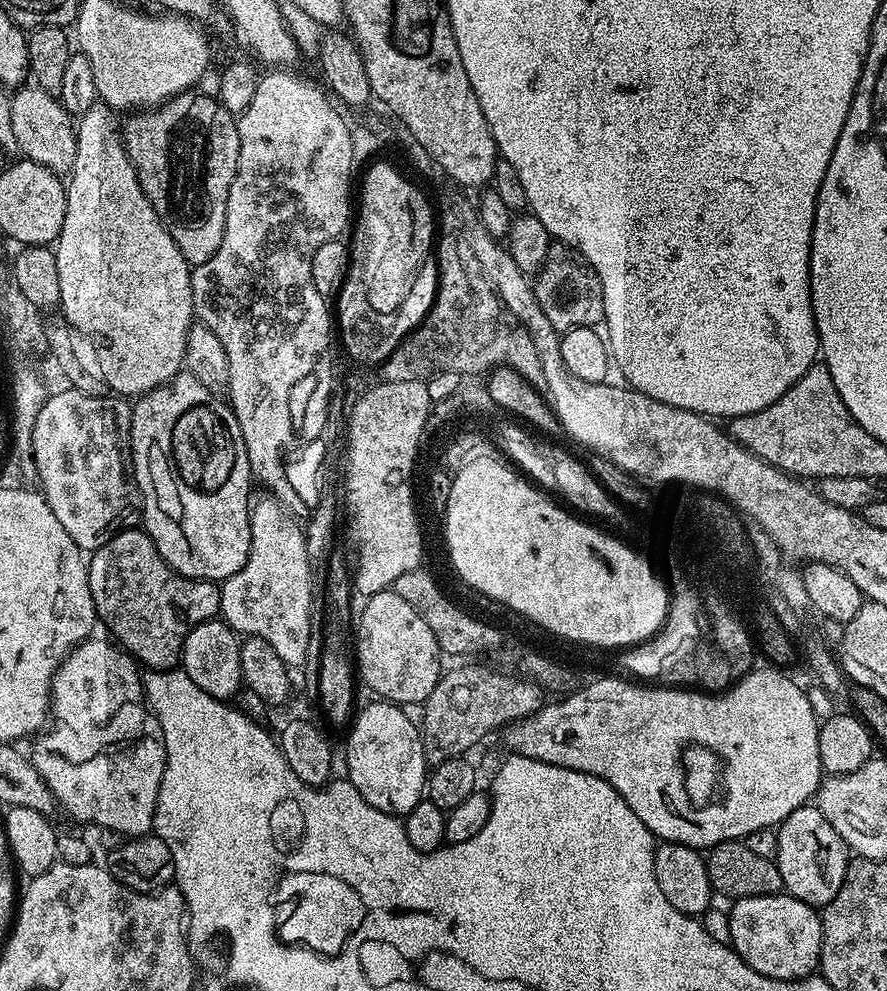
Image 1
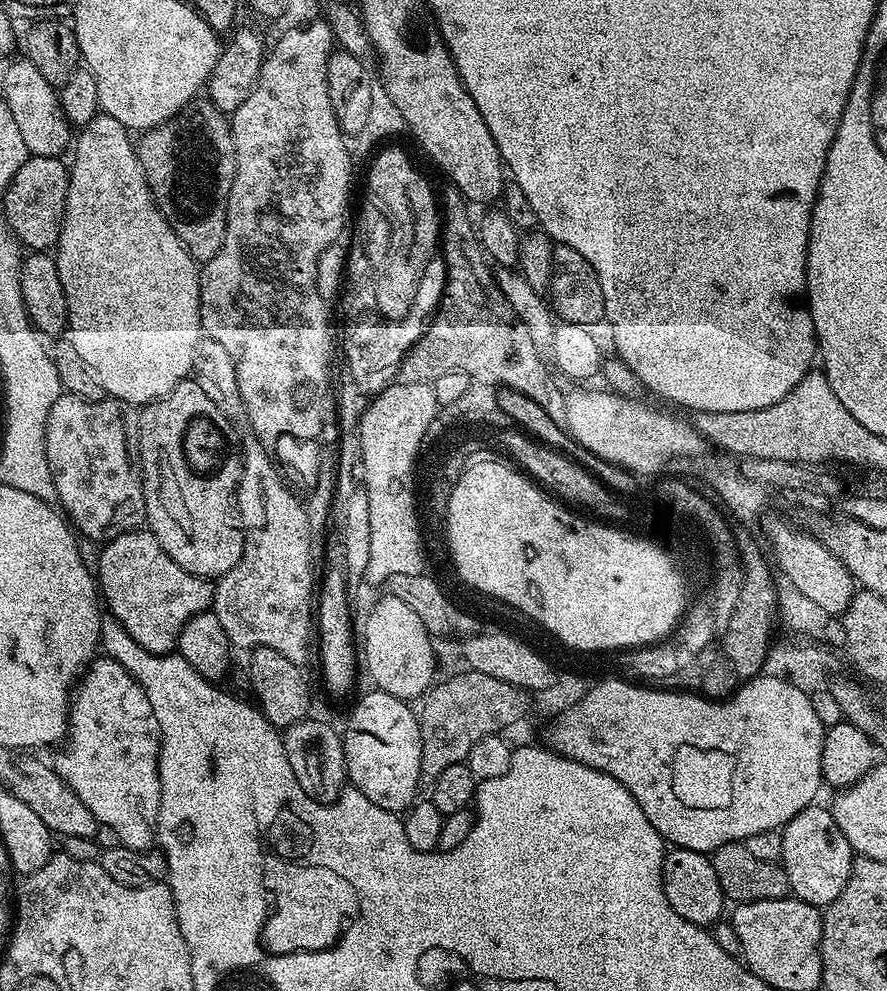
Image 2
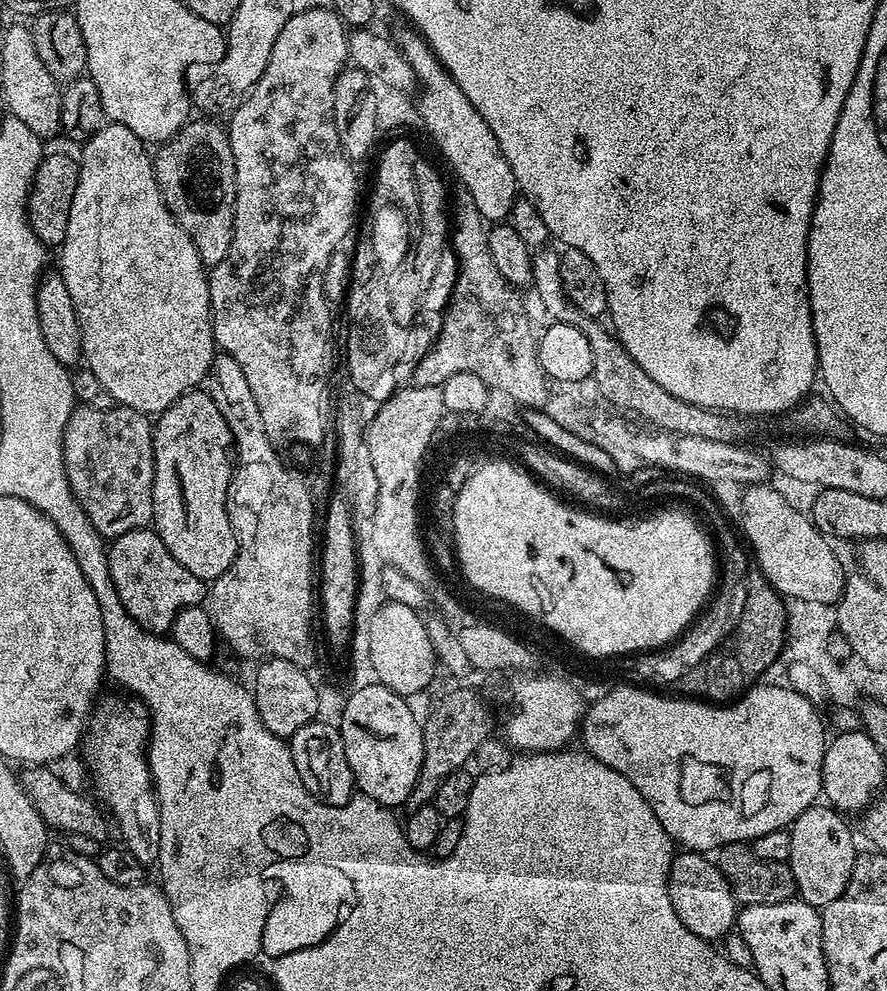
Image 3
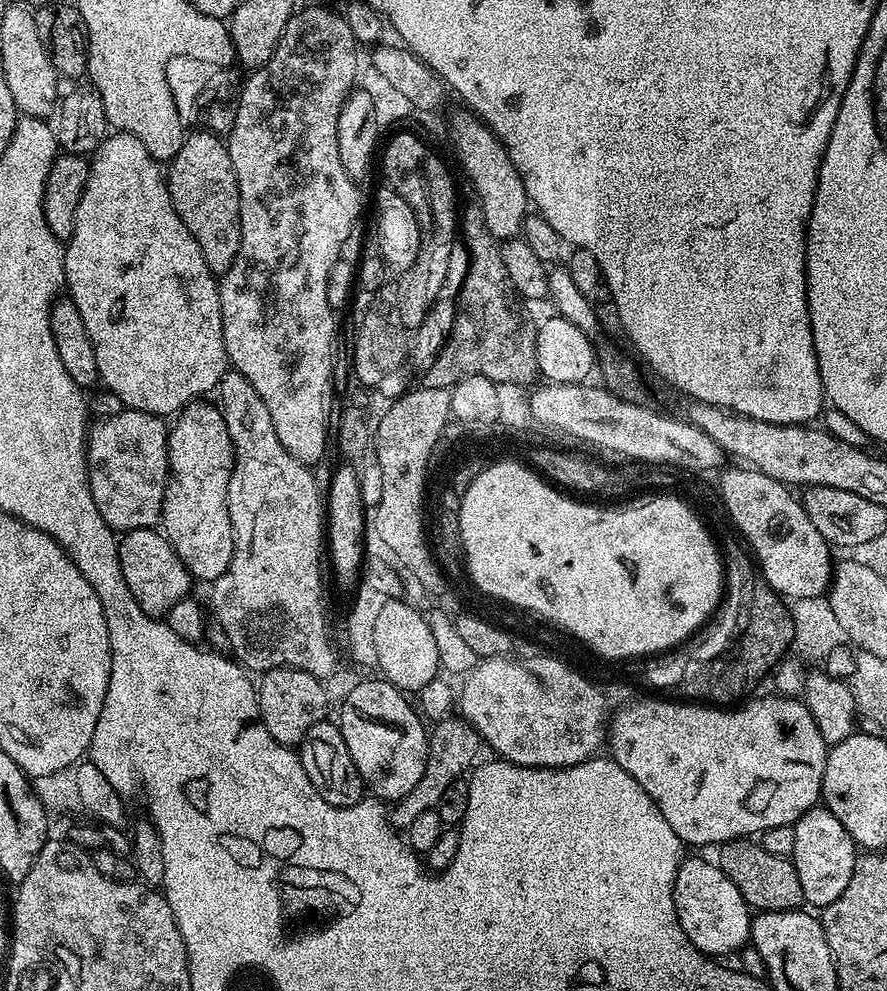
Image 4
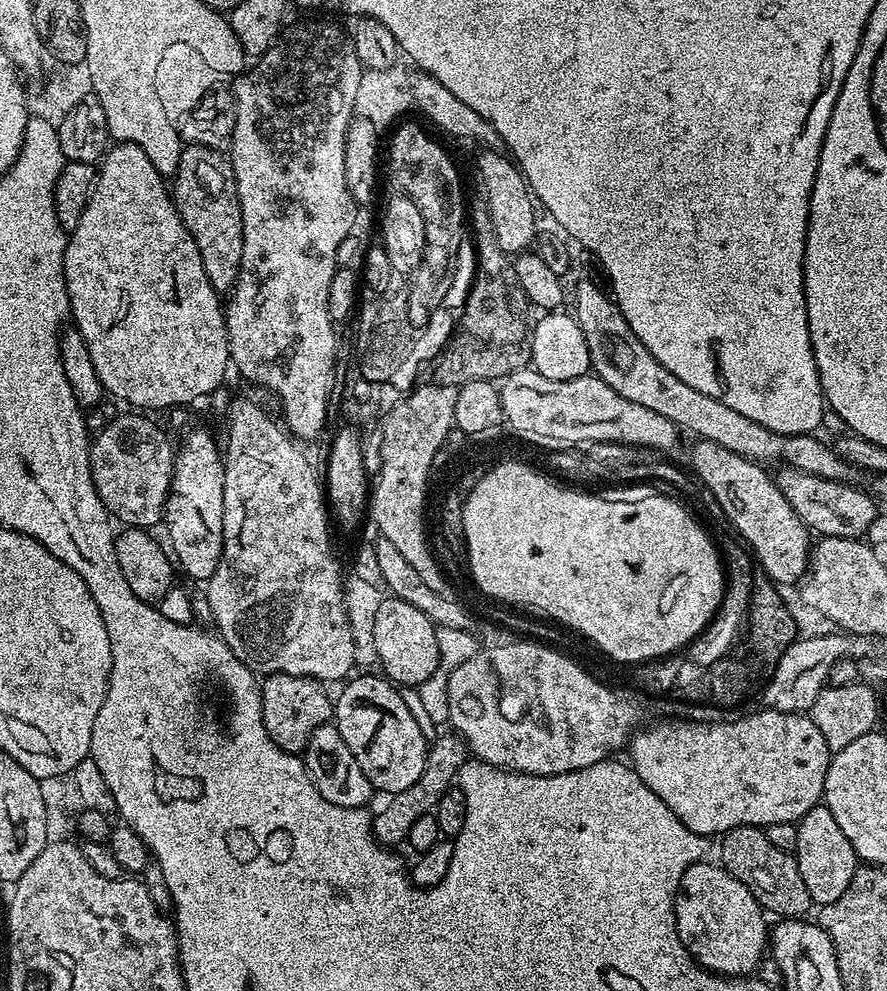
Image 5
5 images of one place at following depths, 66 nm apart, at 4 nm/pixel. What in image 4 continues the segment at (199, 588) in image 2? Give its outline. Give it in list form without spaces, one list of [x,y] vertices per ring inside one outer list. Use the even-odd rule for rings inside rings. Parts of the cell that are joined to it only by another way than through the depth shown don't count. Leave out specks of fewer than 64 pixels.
[[[135,528],[123,533],[118,543],[122,578],[126,578],[126,586],[130,586],[134,602],[138,602],[146,614],[167,617],[170,606],[174,606],[174,602],[182,602],[191,593],[188,591],[194,585],[194,577],[189,574],[188,567],[182,558],[178,558],[163,531],[156,528]]]

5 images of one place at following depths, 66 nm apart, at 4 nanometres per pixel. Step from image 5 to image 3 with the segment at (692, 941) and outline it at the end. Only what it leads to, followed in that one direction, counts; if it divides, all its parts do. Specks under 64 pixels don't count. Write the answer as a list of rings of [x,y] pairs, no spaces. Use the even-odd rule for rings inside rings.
[[[677,851],[668,871],[668,893],[678,918],[682,918],[682,926],[686,926],[690,934],[698,934],[698,938],[709,942],[720,942],[733,931],[738,911],[736,899],[732,897],[726,878],[707,855]]]

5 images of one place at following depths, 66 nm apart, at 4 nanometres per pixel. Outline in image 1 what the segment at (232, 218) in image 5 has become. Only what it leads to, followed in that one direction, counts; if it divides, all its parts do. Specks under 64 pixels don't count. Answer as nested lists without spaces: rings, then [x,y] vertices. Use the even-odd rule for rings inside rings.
[[[200,90],[179,92],[151,110],[133,111],[129,115],[132,117],[122,124],[124,149],[138,174],[138,182],[158,218],[167,226],[178,250],[182,250],[192,266],[214,258],[218,246],[222,246],[222,234],[226,230],[226,198],[230,198],[230,186],[240,157],[237,117],[226,110],[215,95],[196,91]]]

